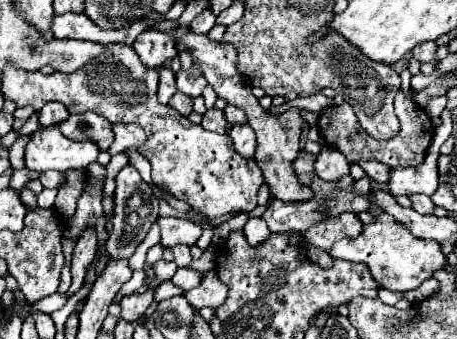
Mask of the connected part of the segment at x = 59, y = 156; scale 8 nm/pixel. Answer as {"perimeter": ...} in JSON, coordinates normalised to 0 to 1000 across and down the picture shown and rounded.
{"perimeter":[[[90,375],[68,392],[68,410],[55,434],[55,493],[72,504],[151,504],[186,499],[195,481],[212,475],[208,422],[164,422],[142,410],[129,375]]]}

